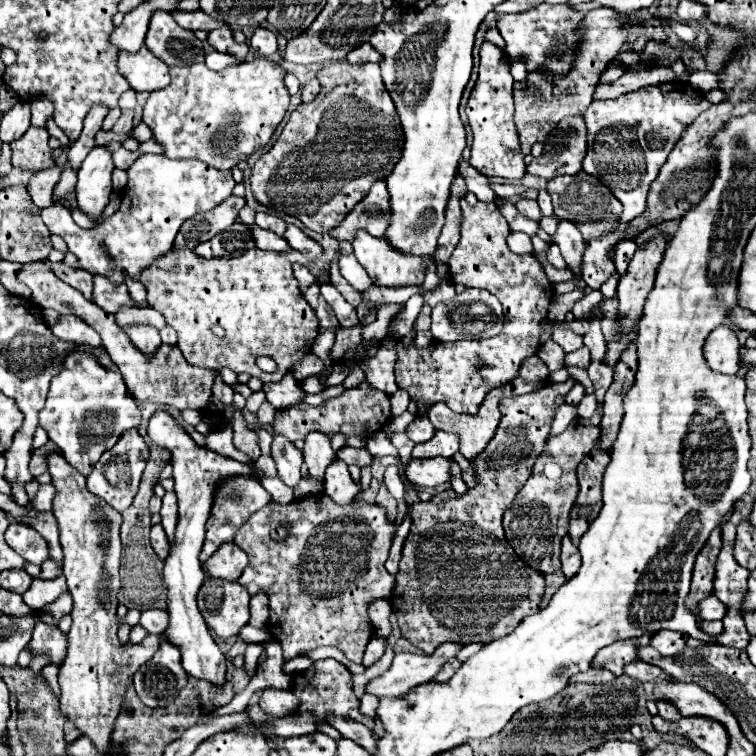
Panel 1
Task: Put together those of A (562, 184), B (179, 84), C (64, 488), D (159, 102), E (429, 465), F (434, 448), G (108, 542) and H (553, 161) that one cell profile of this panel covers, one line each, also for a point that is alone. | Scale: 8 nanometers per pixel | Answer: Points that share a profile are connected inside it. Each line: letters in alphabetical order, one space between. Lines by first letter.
A
B D
C G
E
F
H

